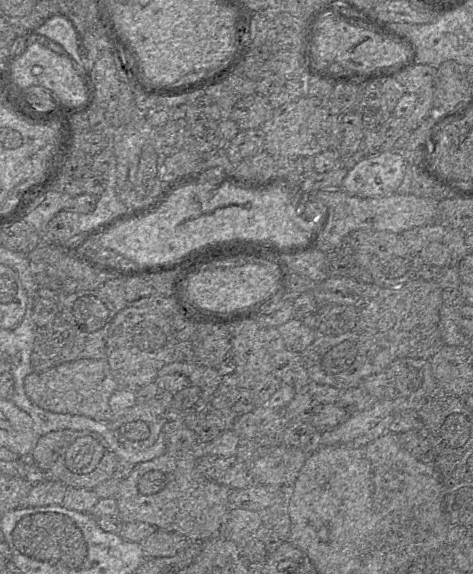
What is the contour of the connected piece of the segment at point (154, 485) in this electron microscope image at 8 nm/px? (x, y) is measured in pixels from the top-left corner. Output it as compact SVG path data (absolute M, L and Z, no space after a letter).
M198 451L165 452L151 460L135 464L129 476L120 480L114 496L118 506L117 517L123 523L144 522L158 529L181 534L191 542L202 542L218 536L223 517L230 508L229 493L234 489L214 482L200 473L196 467L197 457Z

